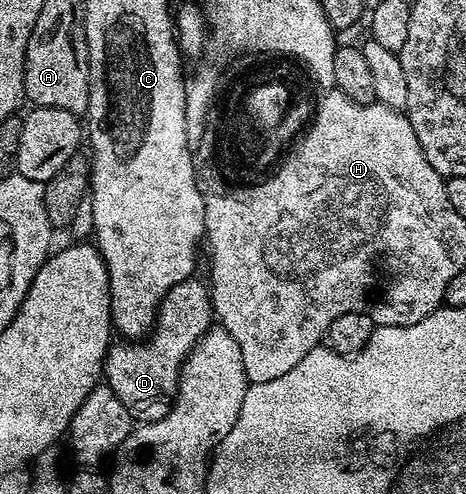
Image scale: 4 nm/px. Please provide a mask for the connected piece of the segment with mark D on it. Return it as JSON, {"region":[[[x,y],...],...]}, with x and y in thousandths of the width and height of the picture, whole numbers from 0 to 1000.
{"region":[[[425,563],[391,567],[356,591],[315,688],[249,688],[232,702],[221,771],[270,818],[285,848],[303,856],[348,850],[365,834],[403,715],[429,694],[444,668],[457,666],[455,599],[448,581],[440,573],[436,579]]]}

